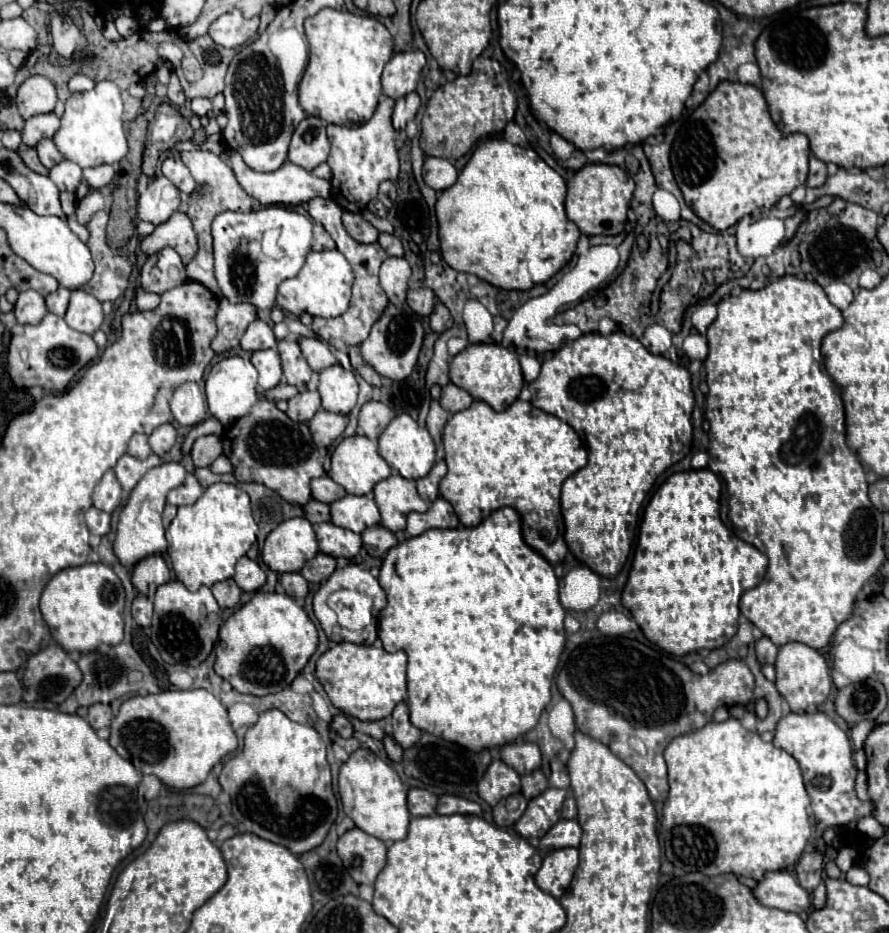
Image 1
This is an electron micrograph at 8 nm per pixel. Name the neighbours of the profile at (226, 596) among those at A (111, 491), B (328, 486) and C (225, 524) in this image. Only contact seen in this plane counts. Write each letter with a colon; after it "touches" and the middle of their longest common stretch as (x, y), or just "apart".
A: apart
B: apart
C: touches (221, 580)

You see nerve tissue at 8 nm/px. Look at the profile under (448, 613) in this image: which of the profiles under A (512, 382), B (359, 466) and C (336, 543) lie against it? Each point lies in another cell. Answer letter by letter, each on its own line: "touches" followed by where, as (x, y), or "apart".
A: apart
B: apart
C: apart

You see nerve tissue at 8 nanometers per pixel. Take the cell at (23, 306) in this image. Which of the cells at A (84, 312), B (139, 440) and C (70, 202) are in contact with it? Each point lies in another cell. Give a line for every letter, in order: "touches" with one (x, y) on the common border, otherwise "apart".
A: apart
B: apart
C: apart

